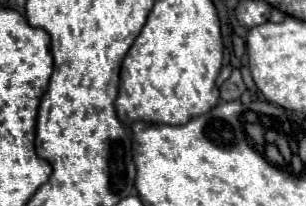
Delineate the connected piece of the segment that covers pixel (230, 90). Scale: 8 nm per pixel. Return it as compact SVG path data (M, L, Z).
M235 68L231 72L231 76L223 82L221 86L221 100L237 100L243 92L245 92L245 84L243 84L243 78L241 78L241 72Z

